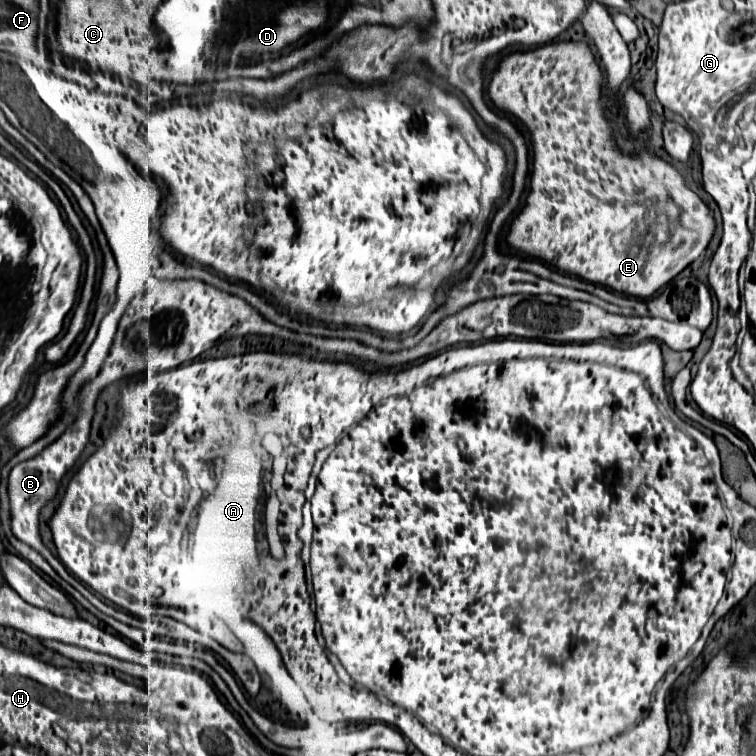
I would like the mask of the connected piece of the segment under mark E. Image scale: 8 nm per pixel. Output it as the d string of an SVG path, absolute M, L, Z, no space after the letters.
M559 42L559 44L547 44L547 46L539 46L527 52L515 52L505 56L499 62L499 68L495 70L491 84L489 84L489 96L495 102L495 106L499 106L501 110L507 110L511 114L515 114L519 120L523 120L523 124L529 128L531 132L531 140L533 140L533 172L531 172L531 192L527 196L527 204L521 210L521 214L511 222L511 230L507 236L507 242L521 250L527 252L543 262L549 262L551 266L557 266L559 270L579 276L587 282L593 284L601 284L607 286L615 292L627 294L627 296L635 296L635 298L649 298L653 296L661 286L665 286L669 280L673 280L685 266L689 266L695 258L701 256L701 252L707 248L713 230L715 230L715 220L711 216L711 210L703 204L703 200L685 186L683 176L679 174L679 170L667 162L663 162L661 158L649 154L649 152L641 152L633 158L623 156L613 140L613 124L603 108L603 94L601 94L601 82L603 82L603 74L599 70L599 64L595 62L591 50L587 44L581 42Z

